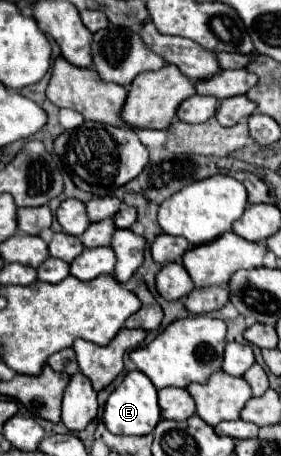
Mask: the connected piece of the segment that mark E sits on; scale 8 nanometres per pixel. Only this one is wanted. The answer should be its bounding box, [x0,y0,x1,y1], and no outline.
[103,370,161,436]

